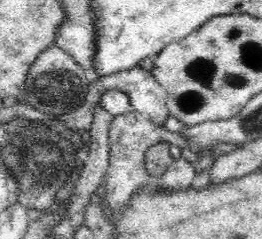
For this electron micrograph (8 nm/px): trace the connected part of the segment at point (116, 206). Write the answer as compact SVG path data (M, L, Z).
M135 110L114 117L109 131L109 140L110 151L105 178L105 203L111 209L110 220L118 220L120 214L128 209L128 202L133 193L154 182L145 166L146 152L151 146L155 146L158 142L168 142L170 145L178 145L186 153L192 150L192 145L187 141L187 135L183 135L183 131L168 131L165 127L156 125L147 113L141 114Z

